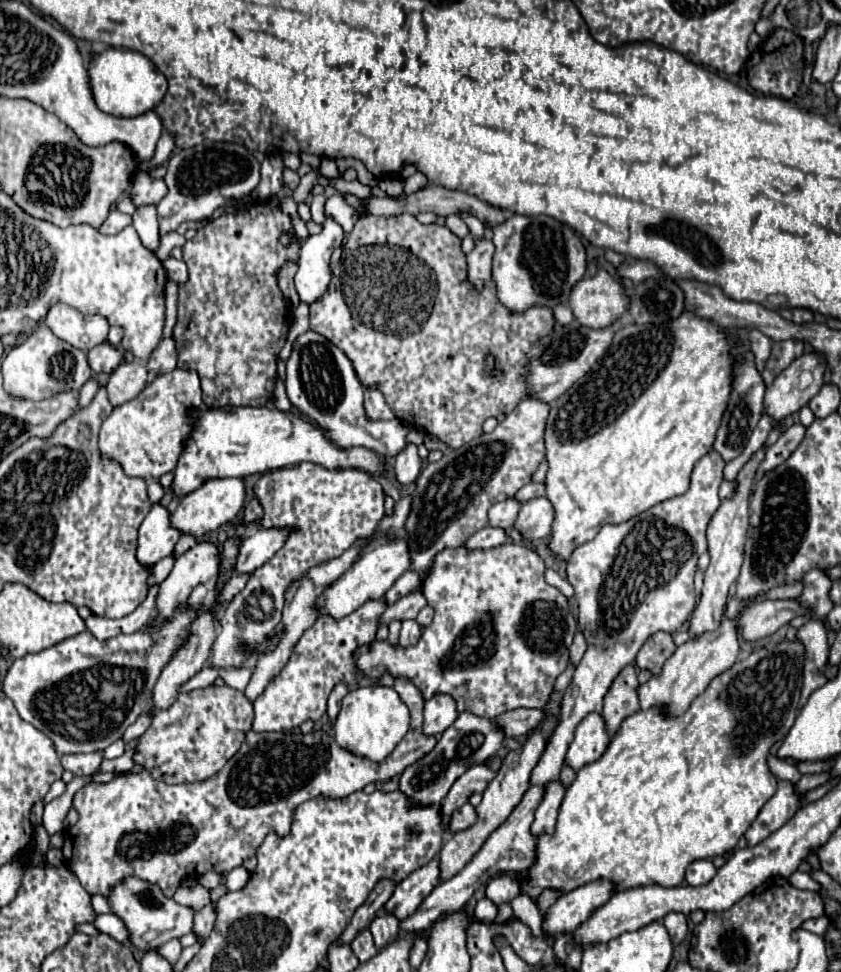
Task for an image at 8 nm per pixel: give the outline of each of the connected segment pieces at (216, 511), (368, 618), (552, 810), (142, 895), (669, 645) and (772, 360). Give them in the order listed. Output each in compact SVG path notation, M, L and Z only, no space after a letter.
M210 478L210 480L204 480L204 484L200 488L196 488L194 492L184 496L180 506L172 514L172 526L178 526L178 530L182 530L184 534L192 534L192 536L202 536L206 532L218 530L222 524L230 522L232 518L236 518L242 512L244 496L246 496L244 478Z
M378 598L364 602L358 610L340 620L328 614L318 616L314 626L308 628L294 646L294 652L286 668L278 674L278 678L274 678L274 682L270 682L264 694L254 702L252 730L258 732L292 730L306 720L318 720L326 712L326 700L338 682L356 688L360 680L360 670L356 666L354 654L360 646L370 646L376 640L378 618L382 616L384 610L386 602Z
M550 782L550 786L546 786L546 798L542 798L542 802L540 802L540 806L536 808L536 814L534 814L534 822L530 826L532 836L554 832L556 816L558 816L558 808L562 804L562 798L564 798L562 784Z
M128 876L122 882L118 882L108 898L110 904L110 912L114 916L118 916L124 926L128 928L130 934L130 944L138 950L148 950L148 948L156 948L172 938L180 938L184 934L192 932L192 918L194 918L194 910L184 908L180 904L176 904L172 898L164 896L160 886Z
M656 632L640 648L634 666L640 670L650 670L654 676L658 676L662 672L664 662L674 654L674 650L676 650L676 644L672 640L672 634Z
M802 340L776 342L776 344L772 346L772 354L770 354L770 358L768 358L768 362L766 362L766 368L764 368L764 374L762 374L764 384L770 386L770 384L774 382L774 378L776 378L782 370L786 370L786 366L788 366L794 358L798 358L798 356L802 356L802 354L804 354L804 342L802 342Z

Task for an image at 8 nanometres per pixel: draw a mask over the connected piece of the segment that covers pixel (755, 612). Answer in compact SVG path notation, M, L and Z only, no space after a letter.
M782 598L782 600L764 600L754 606L750 606L740 616L740 630L744 640L756 642L770 634L774 634L778 628L788 624L796 616L804 616L808 608L800 604L794 598Z

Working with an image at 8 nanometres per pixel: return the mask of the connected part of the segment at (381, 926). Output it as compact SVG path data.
M380 910L378 918L374 918L374 922L370 924L374 946L378 950L384 950L388 944L396 940L398 930L400 930L400 922L392 914L386 914L386 910Z

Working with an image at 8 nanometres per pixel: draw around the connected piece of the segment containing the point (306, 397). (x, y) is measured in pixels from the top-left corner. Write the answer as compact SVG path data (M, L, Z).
M306 330L304 334L300 334L294 344L292 344L292 354L288 358L286 364L286 394L290 398L290 402L294 404L294 408L298 412L302 412L308 420L312 420L314 424L318 424L326 438L336 444L338 448L368 448L374 450L378 456L390 460L396 458L404 448L406 448L406 434L410 430L410 426L398 422L398 418L394 418L394 422L366 422L366 414L364 414L364 390L362 384L358 382L358 376L354 374L354 366L352 362L346 358L346 354L334 346L330 340L326 340L322 334Z

